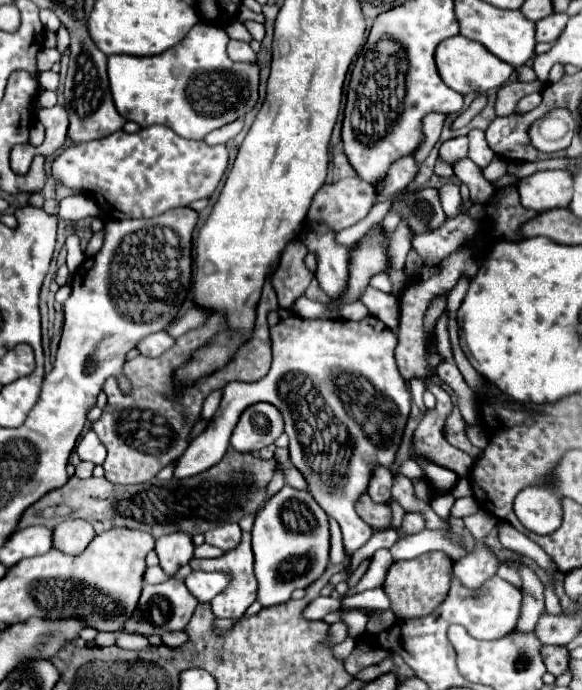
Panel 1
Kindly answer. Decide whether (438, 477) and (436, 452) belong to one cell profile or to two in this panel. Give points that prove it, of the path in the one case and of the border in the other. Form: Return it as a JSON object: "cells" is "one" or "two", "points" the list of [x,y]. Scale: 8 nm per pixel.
{"cells":"two","points":[[415,452],[417,452],[417,456],[420,459],[427,459],[436,465],[452,470],[452,472],[458,475],[458,478]]}

